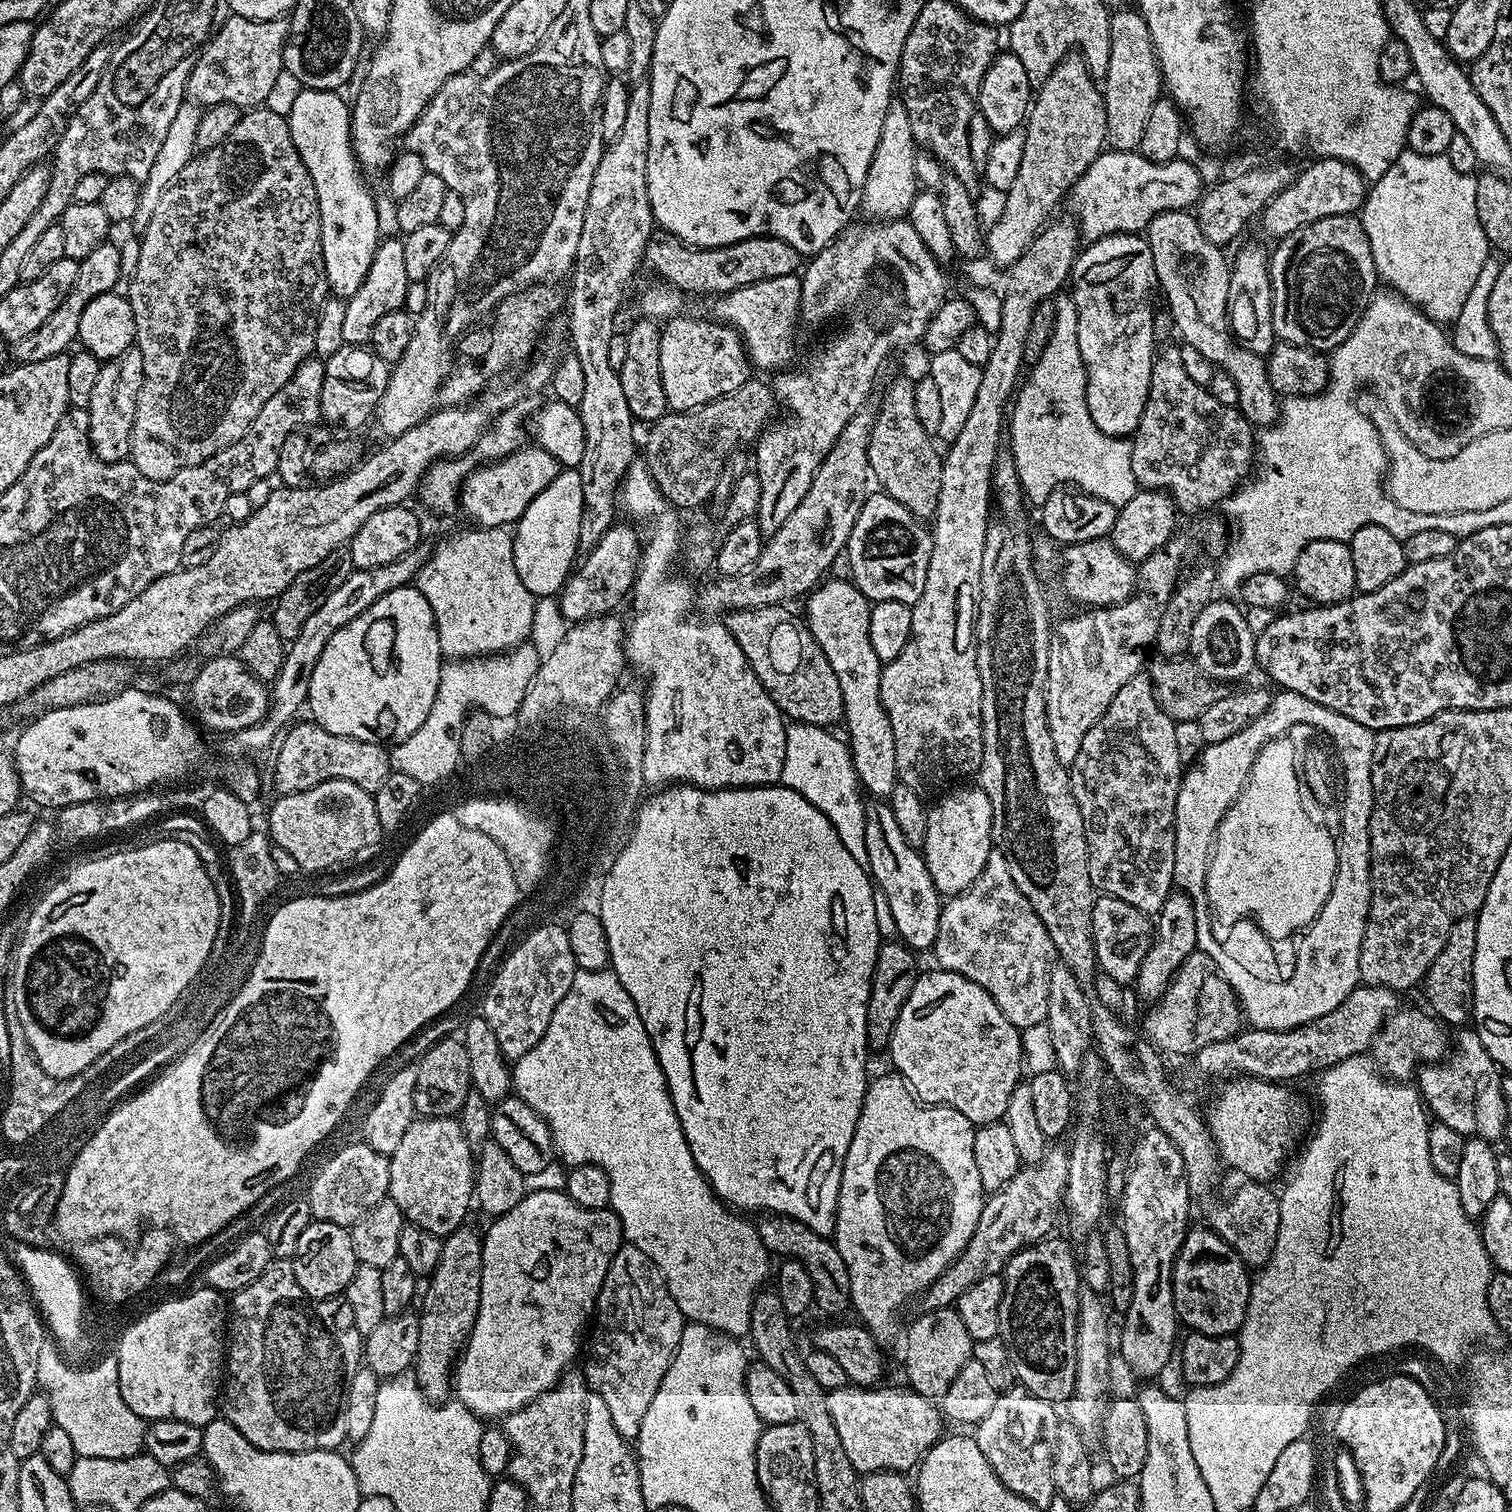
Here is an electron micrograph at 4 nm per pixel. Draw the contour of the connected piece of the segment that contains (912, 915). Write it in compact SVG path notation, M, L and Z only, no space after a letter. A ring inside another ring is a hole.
M865 803L864 817L868 859L866 868L872 877L873 885L880 888L882 894L886 894L890 915L894 917L896 936L917 953L923 954L927 948L928 951L935 949L942 897L930 878L930 870L926 870L923 855L906 842L887 803Z

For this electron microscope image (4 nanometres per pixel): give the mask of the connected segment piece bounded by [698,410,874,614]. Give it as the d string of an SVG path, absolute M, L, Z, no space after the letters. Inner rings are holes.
M861 410L858 415L854 417L850 422L846 422L846 426L842 430L842 434L838 434L838 438L834 442L834 446L824 456L824 461L816 467L816 473L814 478L810 482L810 490L806 494L806 498L802 498L802 502L798 502L798 506L790 513L790 518L786 518L786 522L782 522L782 526L778 526L776 532L771 533L764 541L764 549L758 554L758 558L754 563L750 565L746 570L742 570L742 574L734 574L733 576L720 576L716 578L713 584L708 584L704 589L699 589L698 592L698 608L704 612L704 614L725 614L728 612L740 611L740 610L755 610L758 607L768 607L771 604L783 605L785 602L790 602L795 596L803 597L805 594L812 591L817 584L821 583L825 579L828 567L835 562L836 559L841 559L842 553L847 549L848 539L850 538L850 530L854 530L854 522L858 522L858 510L862 510L865 498L870 495L870 487L868 488L868 480L870 484L870 469L868 466L868 443L870 442L870 434L872 433L872 422L874 416L871 411Z

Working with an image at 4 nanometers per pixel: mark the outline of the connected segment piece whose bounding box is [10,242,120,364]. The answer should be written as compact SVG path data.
M112 242L102 243L98 246L98 250L86 254L86 258L80 260L78 279L74 281L70 294L62 298L62 306L58 306L58 310L54 310L54 314L50 314L50 318L46 318L46 322L38 326L38 330L34 330L34 334L26 334L26 338L15 341L11 345L11 359L16 364L29 364L30 362L42 362L45 358L65 355L77 343L78 322L82 322L82 314L86 310L86 305L94 302L98 294L113 291L119 280L120 252L112 245Z

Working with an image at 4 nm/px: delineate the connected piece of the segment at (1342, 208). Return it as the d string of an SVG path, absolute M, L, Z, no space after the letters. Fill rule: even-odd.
M1328 154L1325 160L1316 160L1304 173L1297 175L1292 184L1286 190L1282 190L1271 200L1264 211L1258 217L1258 224L1264 227L1264 232L1268 236L1273 236L1273 241L1279 242L1284 237L1310 226L1310 222L1318 222L1318 218L1330 218L1331 216L1350 216L1359 213L1364 206L1366 195L1366 183L1364 176L1352 164L1347 164L1344 160L1339 160L1339 155Z

